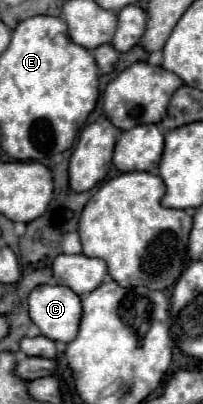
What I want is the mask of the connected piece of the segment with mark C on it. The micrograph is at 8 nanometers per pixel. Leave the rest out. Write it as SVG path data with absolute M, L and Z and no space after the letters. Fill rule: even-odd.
M41 285L29 295L31 321L53 341L69 343L77 337L81 297L65 285Z

